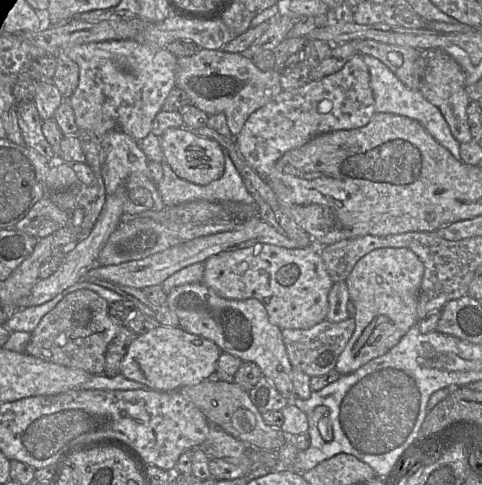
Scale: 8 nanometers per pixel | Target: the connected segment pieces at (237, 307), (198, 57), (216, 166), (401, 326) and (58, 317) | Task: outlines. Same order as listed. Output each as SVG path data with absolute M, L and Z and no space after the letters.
M201 282L174 288L167 294L166 305L176 313L179 327L184 331L213 341L222 352L238 357L243 362L257 364L263 376L288 400L288 404L298 398L292 383L293 367L282 329L270 321L265 307L257 299L226 299Z
M202 48L191 56L178 57L175 86L188 95L191 105L208 116L224 113L233 138L239 134L253 112L282 91L280 73L277 70L262 71L241 53Z
M169 128L160 137L160 147L166 163L181 179L197 185L208 185L223 174L223 148L216 141L199 136L194 130Z
M407 248L373 250L355 264L345 280L350 298L348 311L355 320L355 330L336 363L335 370L341 376L387 353L419 322L417 307L423 274L423 263Z
M89 289L66 295L31 332L25 352L47 362L82 369L91 375L103 374L108 345L123 326L110 317L109 305L107 300Z

